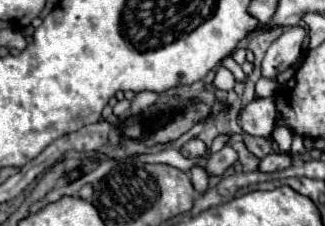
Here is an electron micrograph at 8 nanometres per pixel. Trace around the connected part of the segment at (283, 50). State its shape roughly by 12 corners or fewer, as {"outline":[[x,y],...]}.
{"outline":[[285,30],[267,50],[261,72],[275,80],[303,50],[305,30]]}

